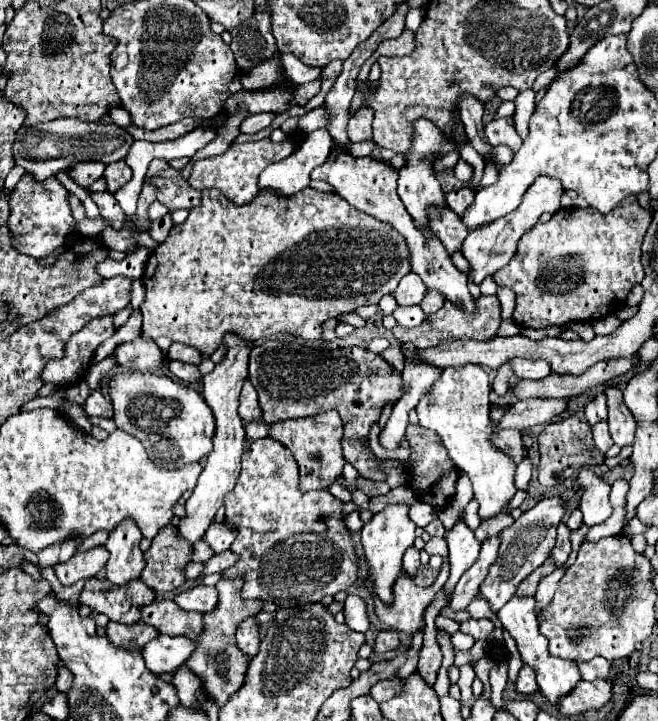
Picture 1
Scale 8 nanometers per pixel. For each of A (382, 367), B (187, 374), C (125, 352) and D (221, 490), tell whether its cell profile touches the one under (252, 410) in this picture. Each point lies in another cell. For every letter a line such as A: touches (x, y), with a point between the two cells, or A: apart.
A: touches (257, 396)
B: apart
C: apart
D: touches (238, 401)

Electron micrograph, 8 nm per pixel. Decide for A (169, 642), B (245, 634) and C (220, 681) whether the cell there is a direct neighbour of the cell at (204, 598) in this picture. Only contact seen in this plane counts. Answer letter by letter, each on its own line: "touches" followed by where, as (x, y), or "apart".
A: apart
B: apart
C: touches (216, 601)

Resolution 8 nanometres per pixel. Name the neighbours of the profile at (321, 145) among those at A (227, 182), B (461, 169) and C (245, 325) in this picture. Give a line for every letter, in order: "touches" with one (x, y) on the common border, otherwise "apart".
A: touches (277, 161)
B: apart
C: touches (282, 193)

